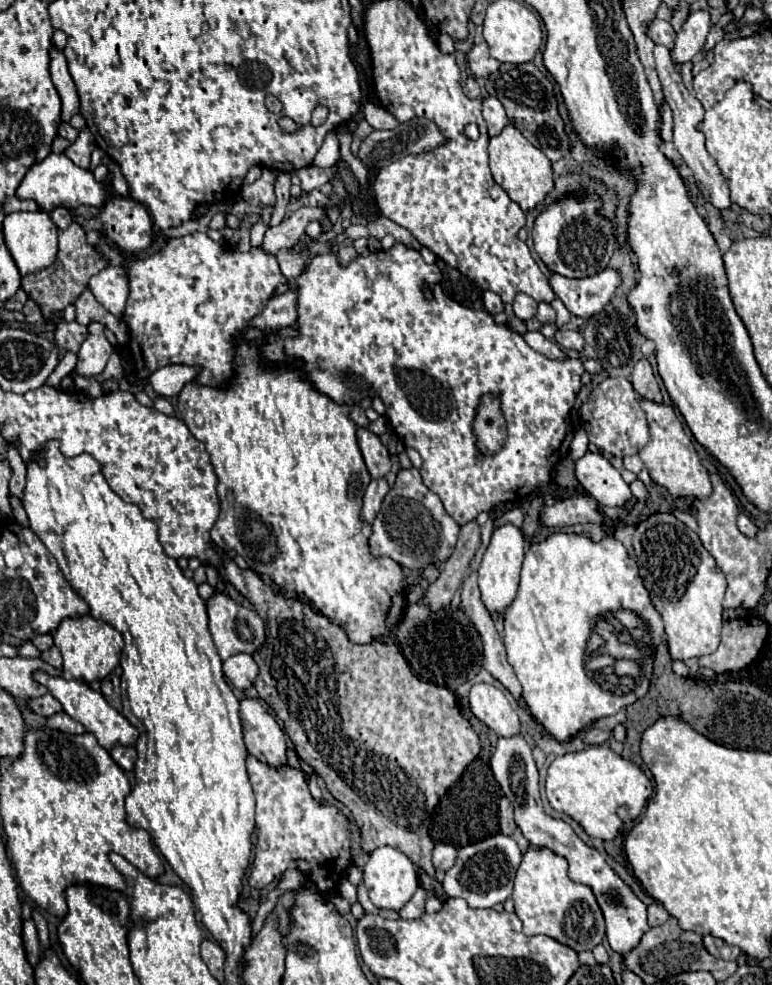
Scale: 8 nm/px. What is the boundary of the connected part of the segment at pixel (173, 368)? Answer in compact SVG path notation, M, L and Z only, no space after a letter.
M167 365L163 369L157 369L149 377L149 383L159 397L175 397L187 383L197 377L197 373L199 369L189 365Z

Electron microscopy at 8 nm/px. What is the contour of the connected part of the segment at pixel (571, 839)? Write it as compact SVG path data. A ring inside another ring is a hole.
M521 735L511 737L511 739L499 739L497 749L491 757L491 769L493 769L497 783L501 785L503 793L505 793L505 797L515 807L515 823L523 831L529 845L541 847L541 849L551 849L555 855L567 859L569 879L591 887L591 891L595 893L595 899L597 899L597 903L603 911L605 923L607 923L607 939L609 939L611 949L617 951L619 955L629 953L641 941L641 937L651 929L647 923L647 905L607 865L605 857L595 847L589 847L585 841L579 839L579 835L571 829L569 823L545 813L543 801L539 797L539 773L537 773L535 761L531 757L531 747L527 745L527 741Z

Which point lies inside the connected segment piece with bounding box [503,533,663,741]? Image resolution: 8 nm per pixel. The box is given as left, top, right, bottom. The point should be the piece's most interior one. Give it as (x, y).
(566, 581)

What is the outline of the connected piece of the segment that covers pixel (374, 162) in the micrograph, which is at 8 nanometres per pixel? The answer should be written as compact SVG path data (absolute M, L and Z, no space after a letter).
M411 119L407 123L401 123L397 125L395 129L391 131L373 131L371 135L367 135L363 141L361 141L361 147L359 147L359 153L357 157L361 159L361 163L369 169L369 171L377 171L393 161L399 161L407 155L413 155L413 153L423 153L423 151L431 151L435 149L437 145L441 145L445 139L443 135L439 133L439 129L427 121L427 119Z

